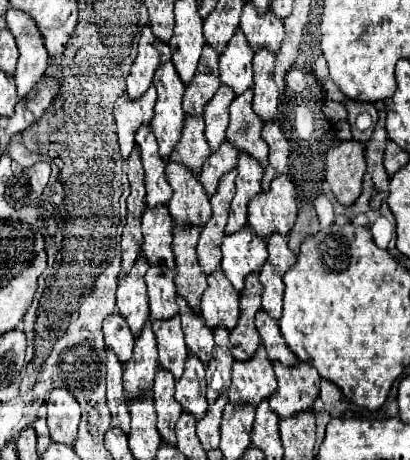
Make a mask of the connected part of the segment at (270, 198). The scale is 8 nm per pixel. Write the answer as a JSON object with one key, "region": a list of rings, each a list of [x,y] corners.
{"region":[[[288,174],[278,176],[268,192],[260,192],[248,204],[248,226],[260,238],[268,238],[274,232],[288,236],[296,222],[296,190]]]}

